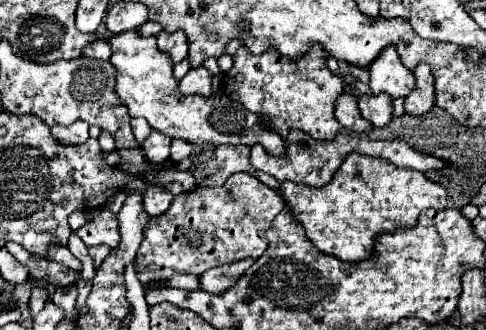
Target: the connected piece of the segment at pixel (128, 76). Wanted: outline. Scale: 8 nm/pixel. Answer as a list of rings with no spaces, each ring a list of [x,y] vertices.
[[[127,31],[121,35],[105,35],[111,45],[111,65],[117,69],[115,93],[129,109],[131,117],[145,117],[149,125],[169,137],[185,139],[195,145],[263,145],[271,155],[283,155],[283,139],[259,125],[259,115],[253,115],[241,103],[231,101],[225,95],[191,95],[181,97],[177,81],[173,77],[173,63],[157,49],[155,37],[143,37],[139,31]]]

